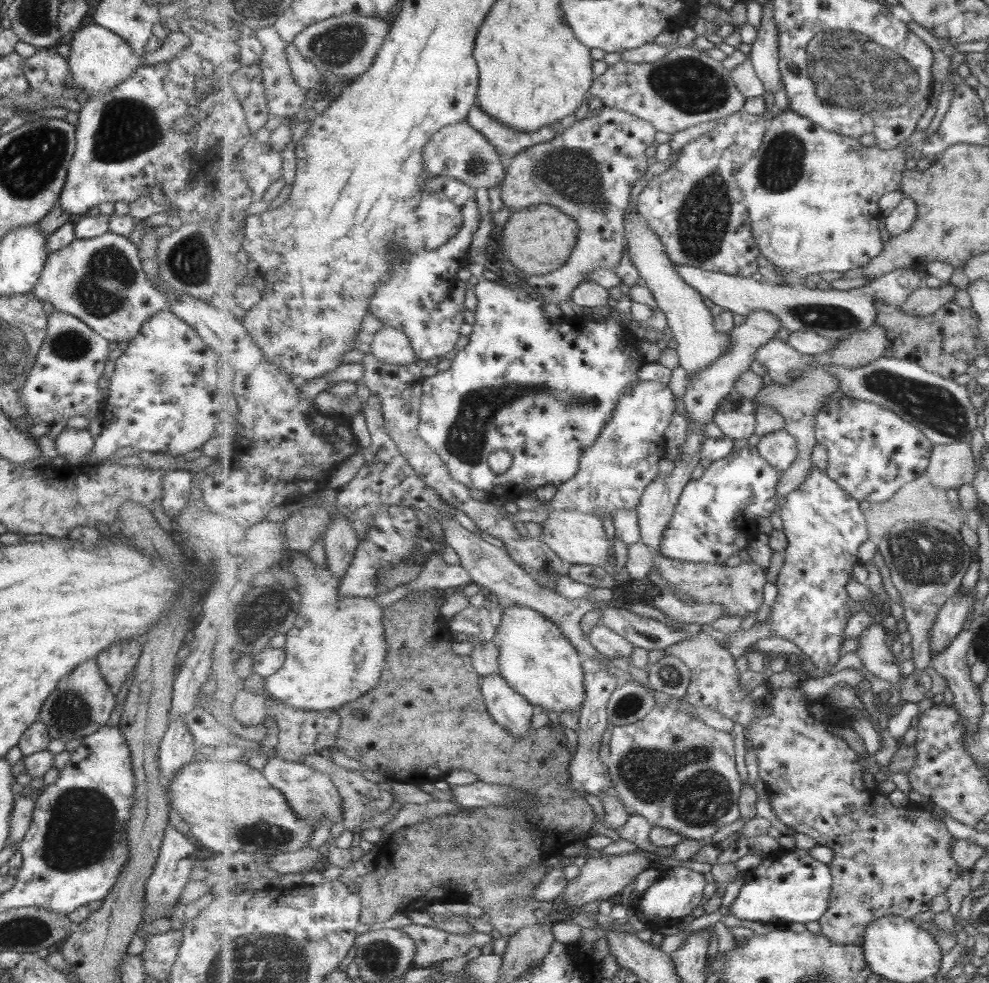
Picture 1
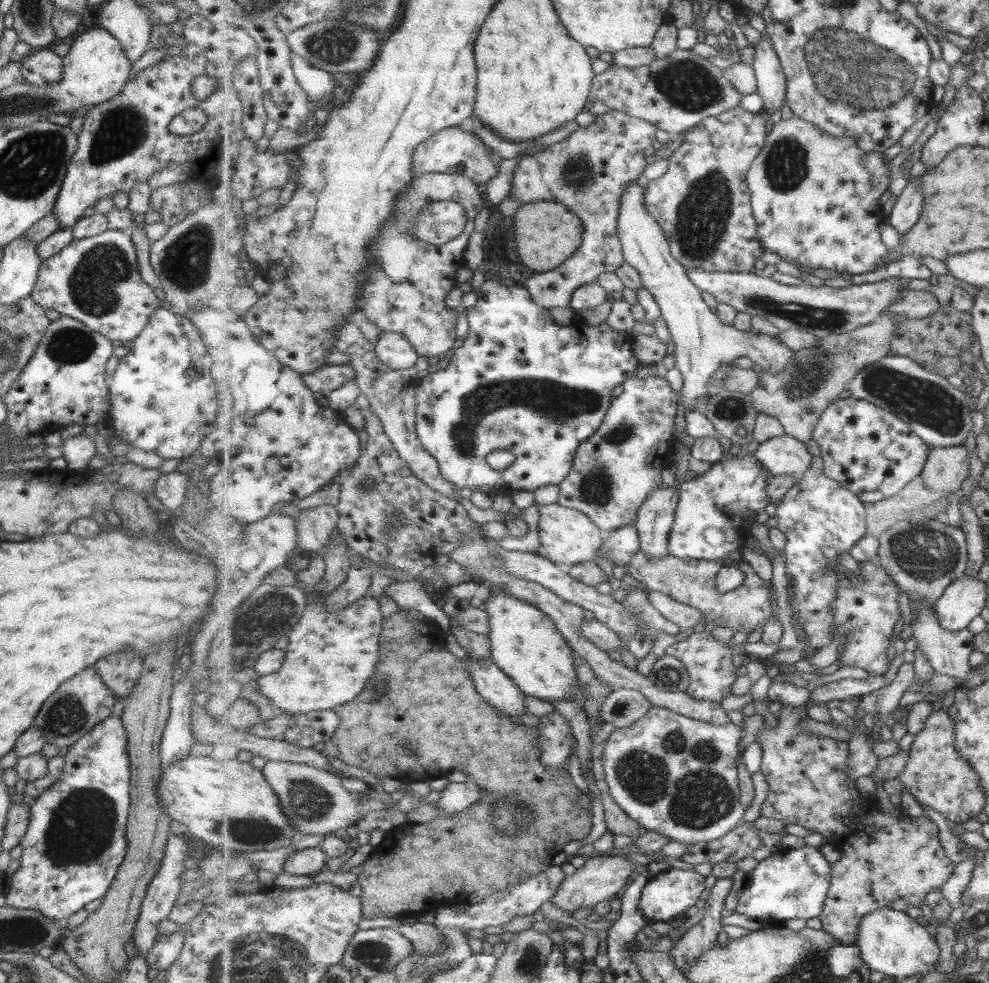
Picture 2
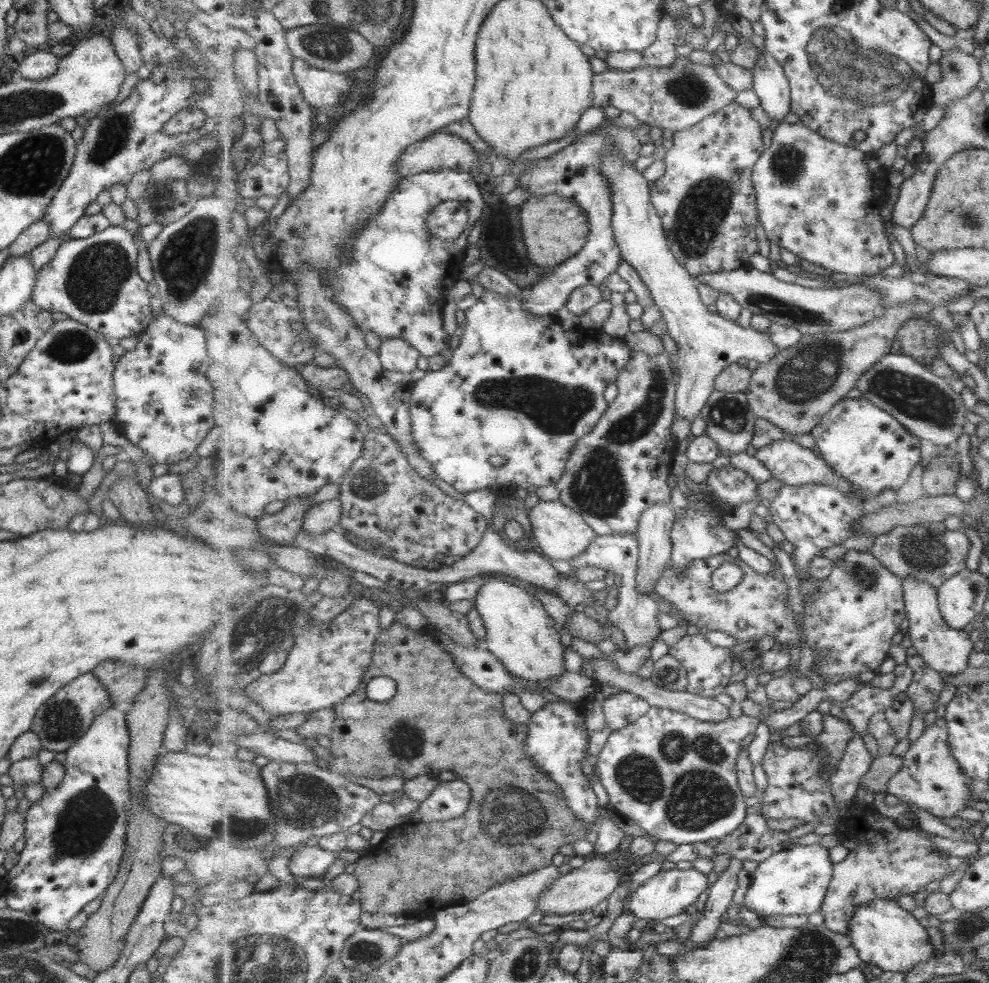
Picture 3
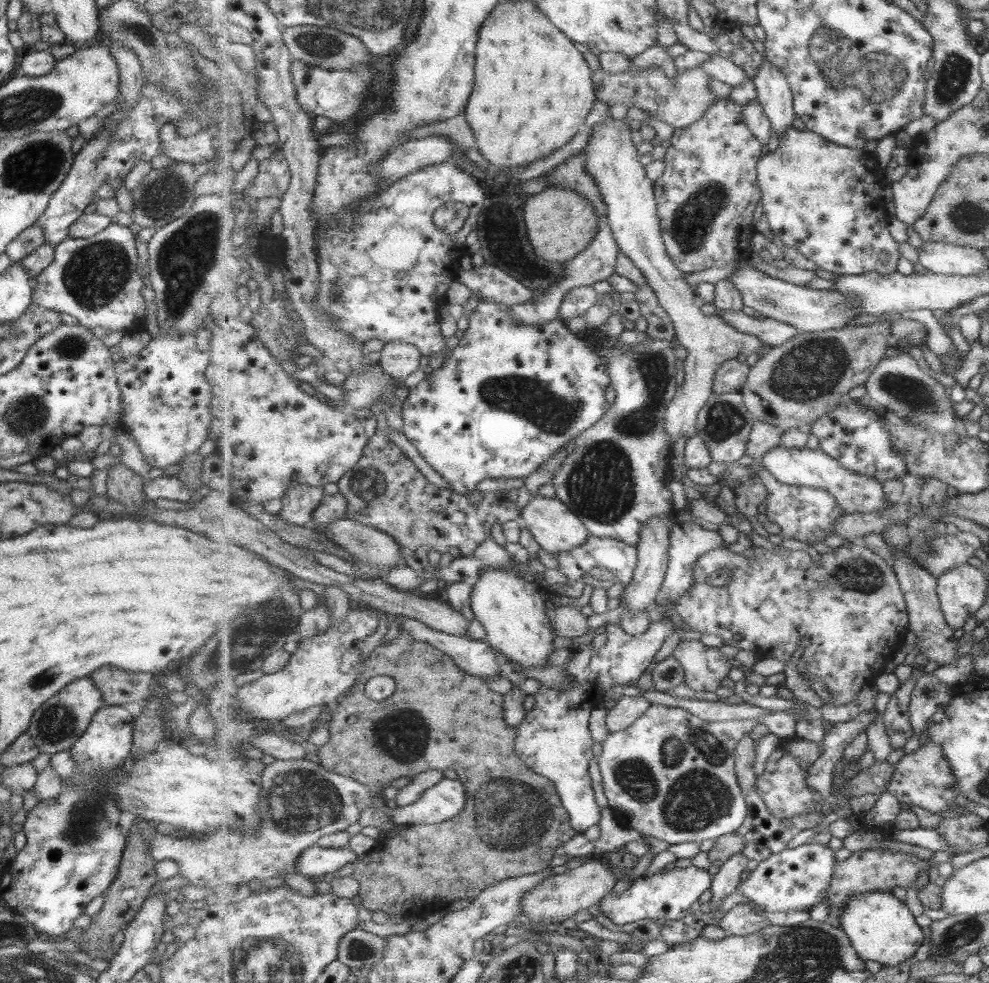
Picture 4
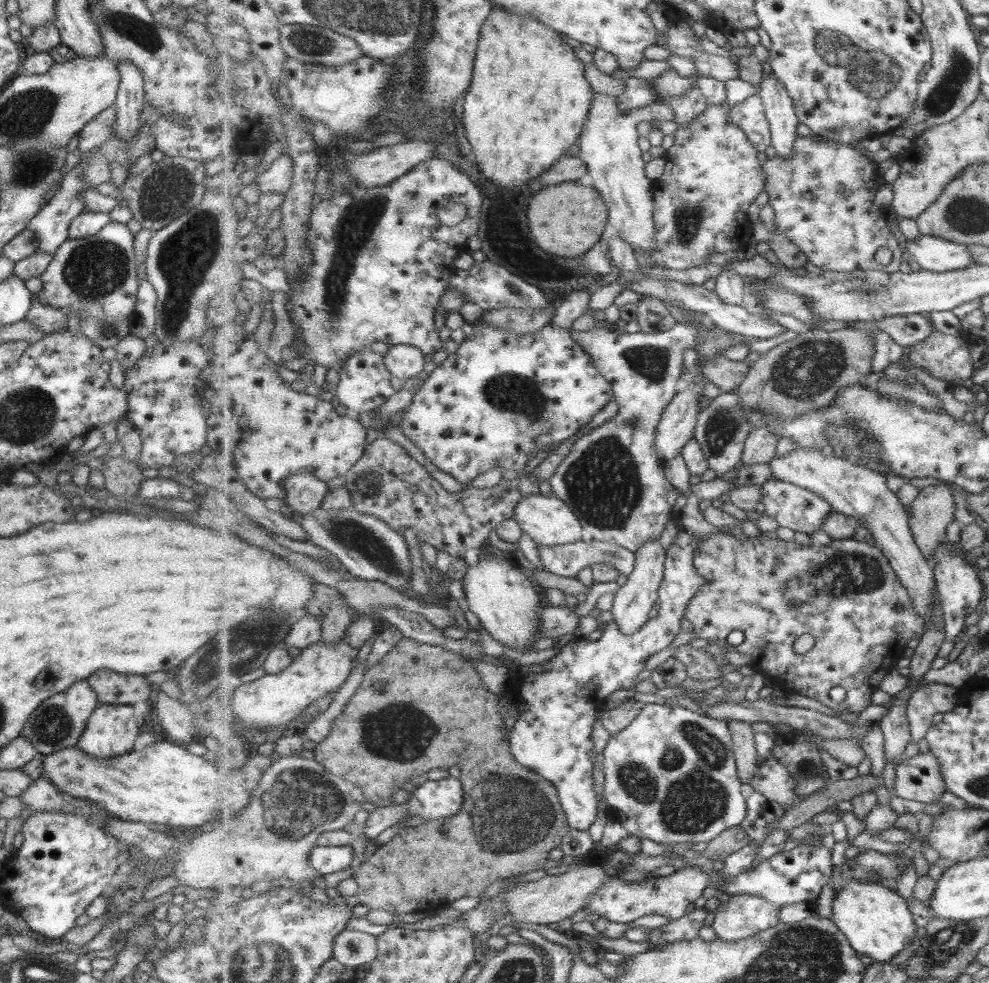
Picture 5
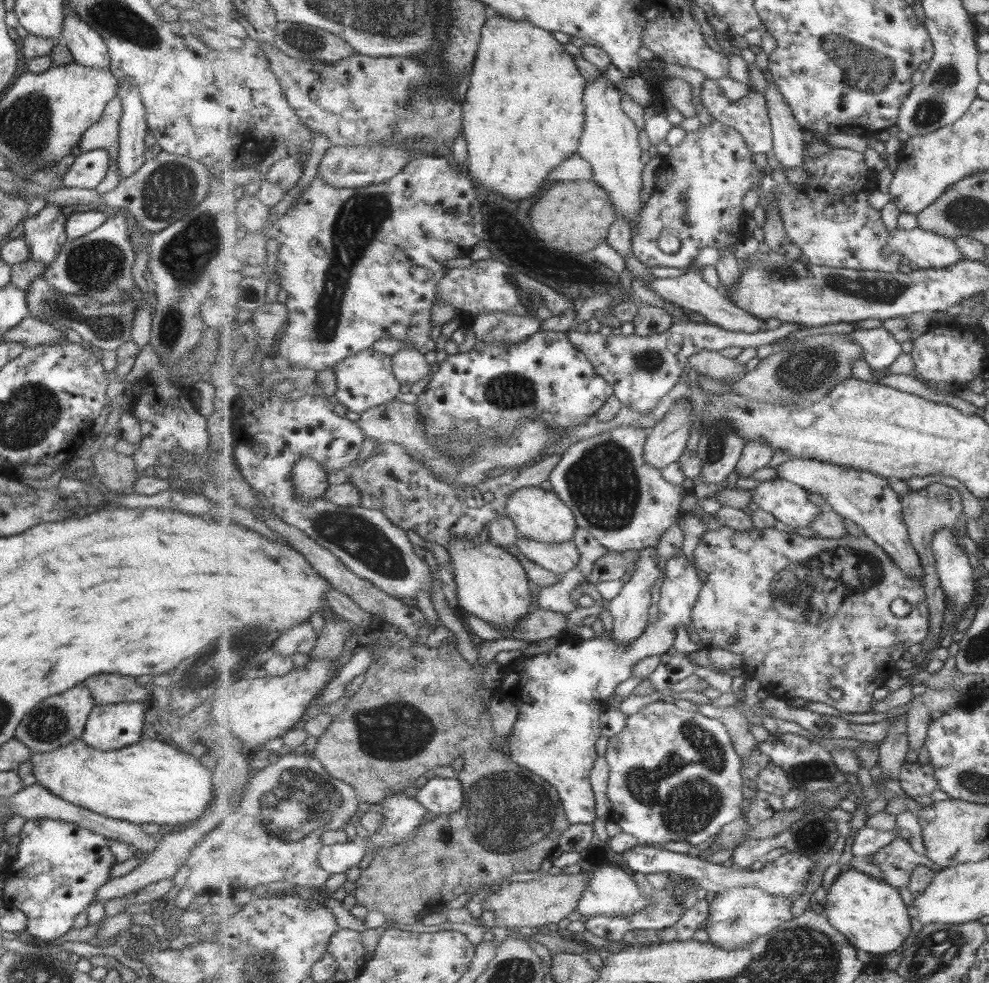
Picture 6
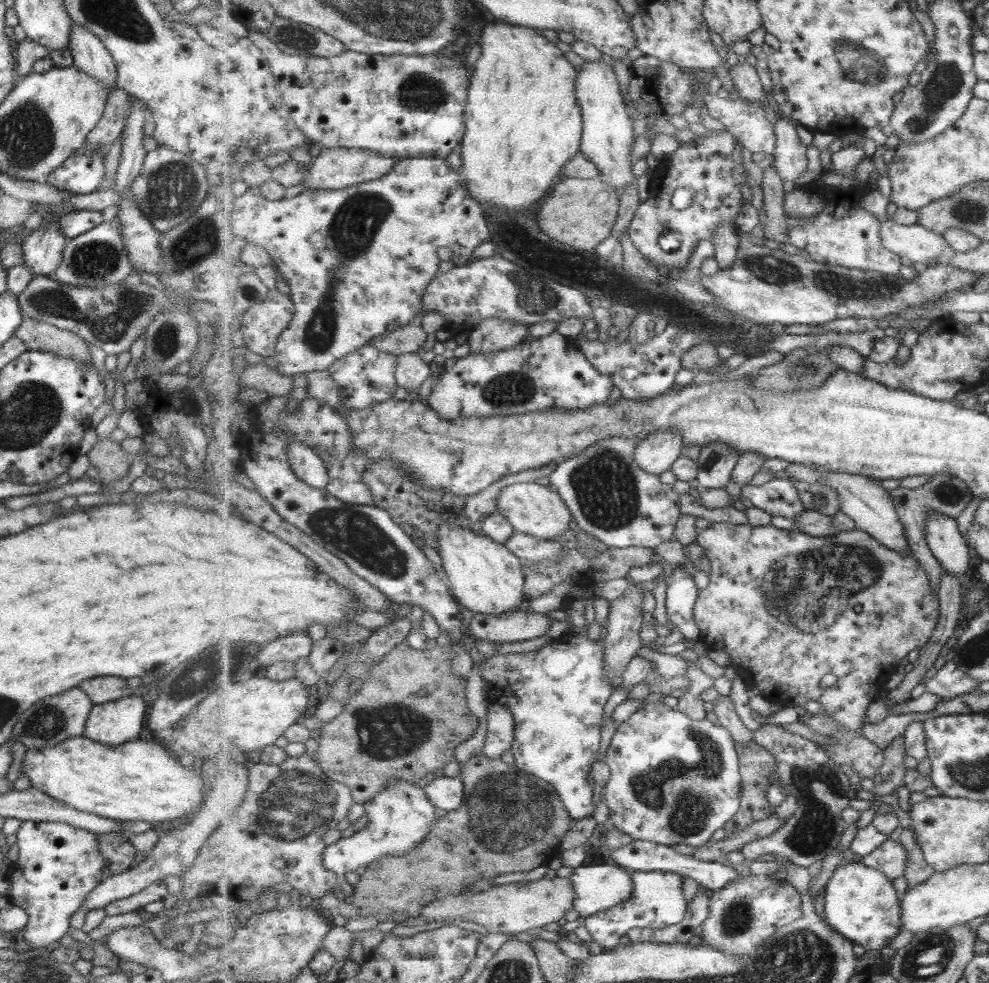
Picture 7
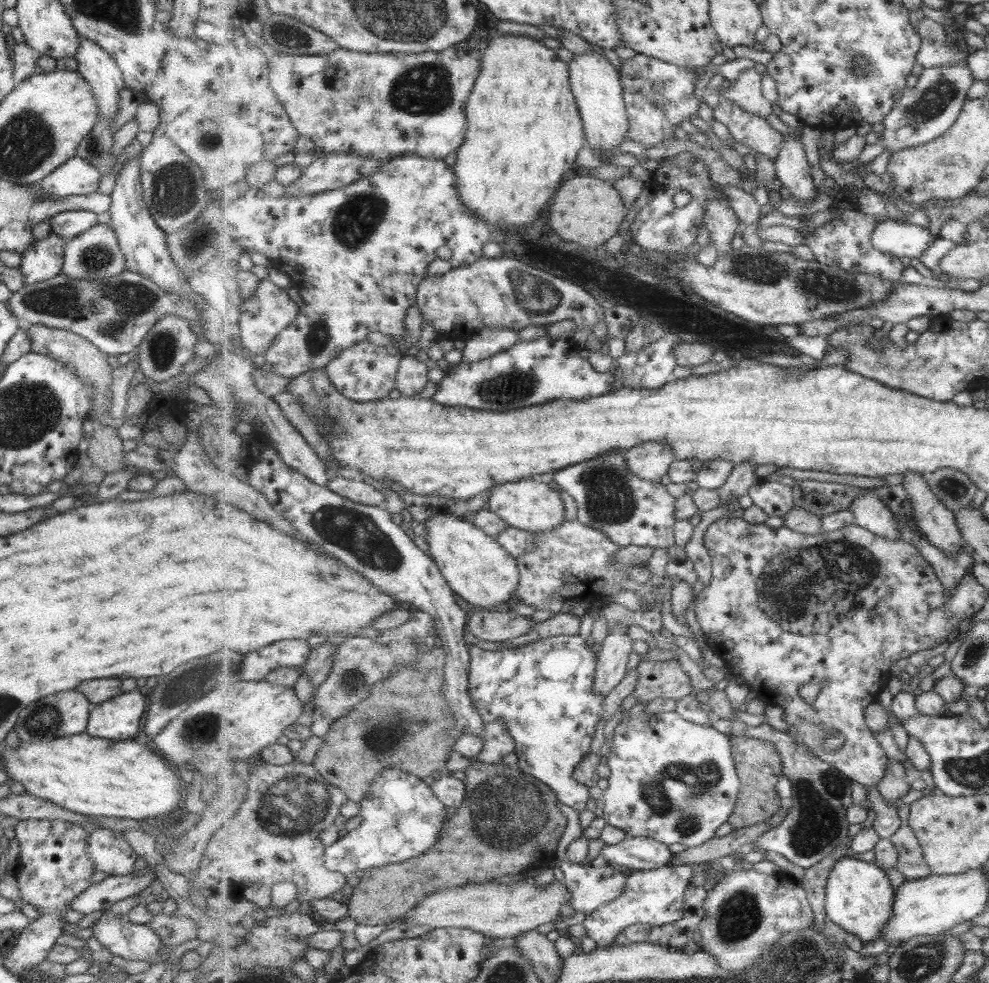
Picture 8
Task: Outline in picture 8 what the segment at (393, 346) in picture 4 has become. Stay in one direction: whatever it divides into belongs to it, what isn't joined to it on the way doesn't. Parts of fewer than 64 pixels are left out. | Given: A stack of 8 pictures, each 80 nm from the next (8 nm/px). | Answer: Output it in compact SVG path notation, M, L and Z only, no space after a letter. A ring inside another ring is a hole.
M405 355L402 358L398 375L397 389L405 397L415 397L425 390L429 378L427 378L427 364L413 356Z

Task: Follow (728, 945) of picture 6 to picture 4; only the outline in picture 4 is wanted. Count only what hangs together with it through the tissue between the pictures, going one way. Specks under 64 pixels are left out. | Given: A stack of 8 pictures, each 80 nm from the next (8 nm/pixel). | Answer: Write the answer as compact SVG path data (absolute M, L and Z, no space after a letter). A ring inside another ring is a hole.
M739 903L732 906L720 919L719 927L733 936L747 936L771 925L766 917L753 911L758 904Z

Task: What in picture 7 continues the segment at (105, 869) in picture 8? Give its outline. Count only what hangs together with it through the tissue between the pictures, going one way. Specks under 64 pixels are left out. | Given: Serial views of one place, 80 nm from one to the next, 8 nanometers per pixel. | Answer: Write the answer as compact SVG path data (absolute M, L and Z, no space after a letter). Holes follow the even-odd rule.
M108 832L97 834L98 851L104 856L105 868L112 874L119 874L130 869L131 861L135 856L135 848L128 841L127 834L120 832Z

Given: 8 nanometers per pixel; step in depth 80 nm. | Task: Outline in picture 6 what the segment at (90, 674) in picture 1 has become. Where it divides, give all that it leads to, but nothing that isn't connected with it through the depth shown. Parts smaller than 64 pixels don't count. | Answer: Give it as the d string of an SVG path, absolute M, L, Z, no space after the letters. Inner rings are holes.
M82 682L77 683L65 692L40 700L21 720L21 726L13 733L13 739L25 744L32 753L47 753L65 747L82 736L89 711L94 705L89 690Z

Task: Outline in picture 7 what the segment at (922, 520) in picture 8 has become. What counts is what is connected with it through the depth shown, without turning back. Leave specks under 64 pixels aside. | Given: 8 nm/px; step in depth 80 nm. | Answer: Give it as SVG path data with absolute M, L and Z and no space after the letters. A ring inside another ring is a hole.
M930 510L925 520L925 528L929 548L944 566L944 570L967 581L970 576L972 548L967 539L961 535L956 517Z

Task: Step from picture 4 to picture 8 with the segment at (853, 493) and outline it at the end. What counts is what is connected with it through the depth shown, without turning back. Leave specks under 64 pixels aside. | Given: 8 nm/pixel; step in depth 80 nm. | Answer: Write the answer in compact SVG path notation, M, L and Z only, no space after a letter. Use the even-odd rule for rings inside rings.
M867 490L859 494L852 502L850 509L854 512L855 525L891 540L901 537L897 530L898 520L894 511L875 490Z

